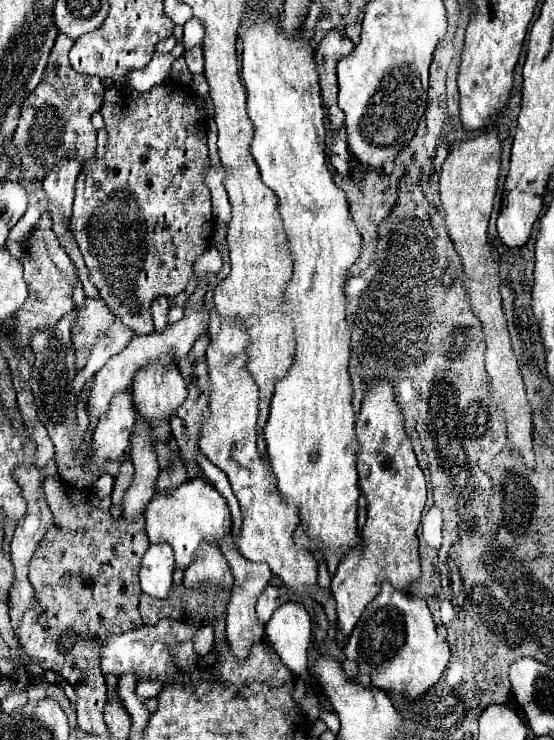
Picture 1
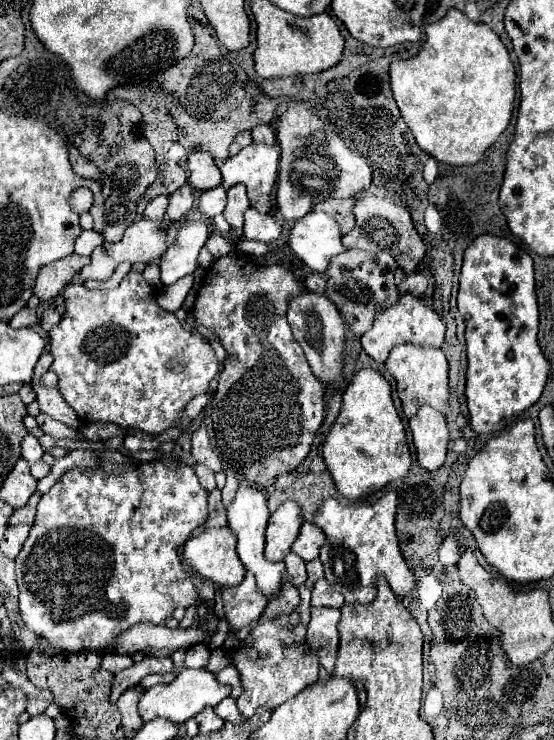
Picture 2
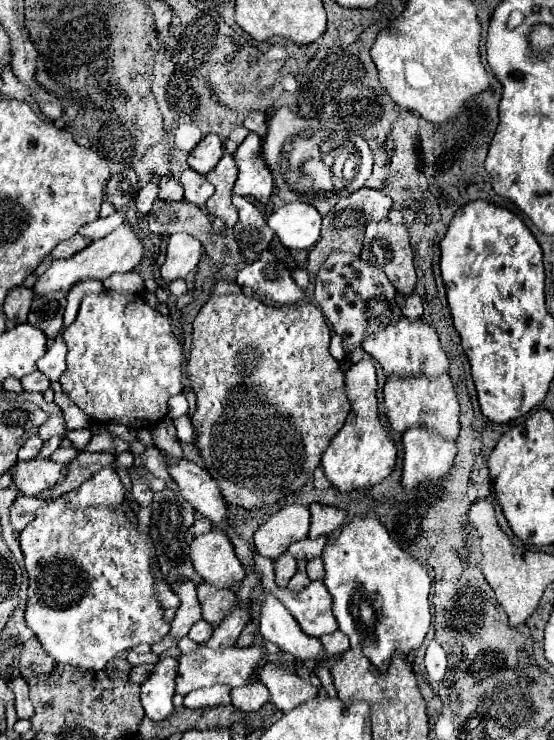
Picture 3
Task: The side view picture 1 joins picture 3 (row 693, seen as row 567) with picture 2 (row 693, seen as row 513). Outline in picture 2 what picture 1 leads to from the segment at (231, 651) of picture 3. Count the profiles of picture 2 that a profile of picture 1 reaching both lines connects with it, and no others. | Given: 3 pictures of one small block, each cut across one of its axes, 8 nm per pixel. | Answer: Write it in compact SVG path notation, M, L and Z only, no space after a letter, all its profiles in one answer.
M184 668L174 682L170 684L160 684L160 686L154 686L154 688L148 688L144 692L144 696L140 698L140 704L138 704L138 710L140 710L140 716L146 722L152 722L156 718L166 718L174 724L184 724L186 720L194 718L198 712L202 712L202 708L206 706L218 706L224 698L230 696L230 686L224 686L224 684L218 684L216 682L216 676L208 670L190 670L190 668Z

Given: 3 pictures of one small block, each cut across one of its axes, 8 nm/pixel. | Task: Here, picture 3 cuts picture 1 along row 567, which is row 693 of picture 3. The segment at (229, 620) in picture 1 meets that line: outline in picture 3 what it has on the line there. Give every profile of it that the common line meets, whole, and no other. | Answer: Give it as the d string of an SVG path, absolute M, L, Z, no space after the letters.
M254 682L250 686L232 688L230 698L232 698L232 706L236 710L240 710L240 712L256 712L268 702L268 690L262 684Z

